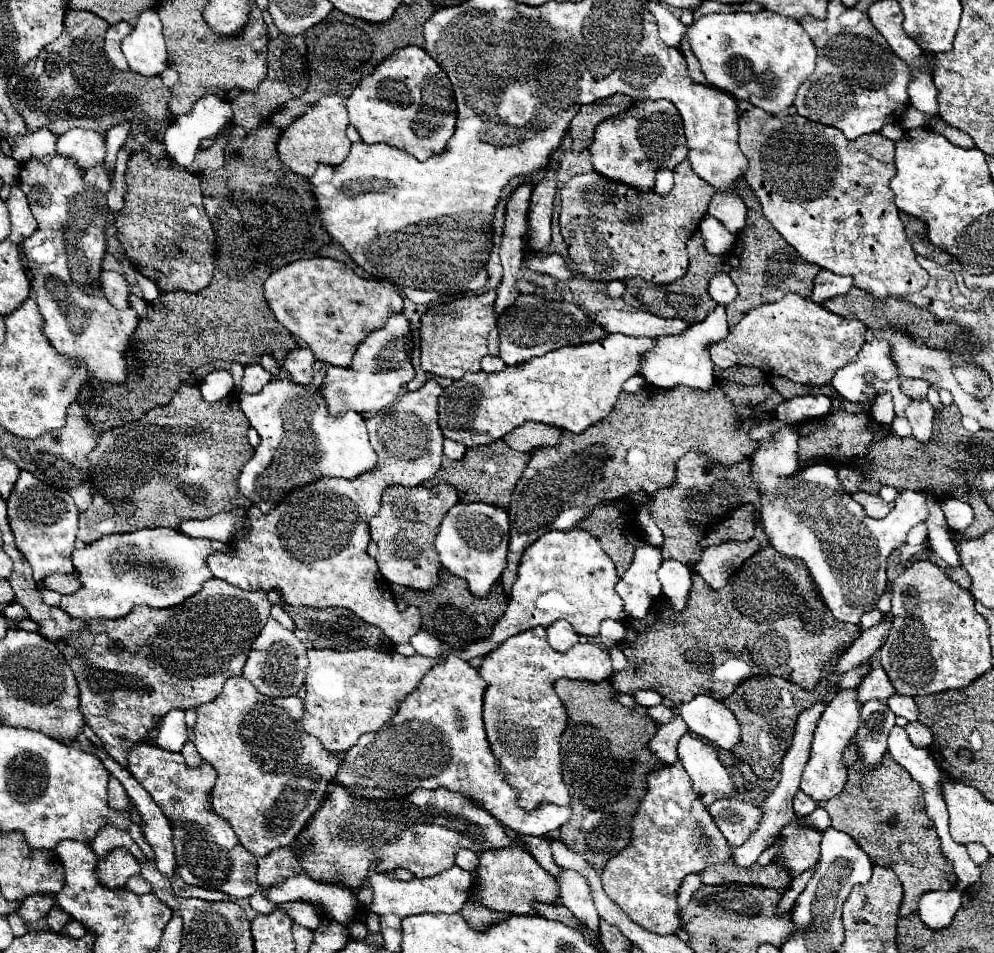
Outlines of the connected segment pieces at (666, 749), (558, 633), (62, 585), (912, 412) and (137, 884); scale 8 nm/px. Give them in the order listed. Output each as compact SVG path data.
M673 715L669 723L661 725L659 731L655 733L655 739L651 739L649 747L653 749L653 753L663 759L665 763L675 763L677 761L677 743L679 739L687 733L685 721L679 715Z
M561 619L561 621L555 621L553 625L547 627L547 639L555 651L563 653L579 642L579 635L573 631L571 623Z
M53 573L53 575L47 575L45 579L43 579L43 585L47 587L47 589L53 589L53 591L57 591L57 593L73 593L73 591L77 591L77 587L81 587L79 583L77 583L77 577L73 577L73 575L65 575L65 573Z
M913 401L907 407L907 419L913 427L913 437L925 447L931 441L933 429L933 409L929 401Z
M135 875L133 879L129 879L129 883L125 885L125 889L131 889L133 893L139 893L139 895L151 893L151 885L149 885L149 881L143 875Z

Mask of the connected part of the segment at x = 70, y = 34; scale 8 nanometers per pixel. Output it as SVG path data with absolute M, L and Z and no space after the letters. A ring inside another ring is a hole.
M67 9L63 35L59 35L37 57L33 57L25 67L21 67L21 71L17 71L15 75L9 77L9 87L7 87L9 99L11 99L13 107L17 109L17 113L25 119L29 131L37 131L37 129L45 127L55 135L63 135L65 131L69 131L73 127L81 127L81 129L93 129L97 133L107 133L111 127L127 121L127 123L131 123L131 131L127 135L123 149L129 153L139 153L139 151L147 153L153 161L159 163L161 159L167 157L167 151L163 145L163 131L167 127L167 117L169 117L169 123L173 123L173 117L169 111L171 89L163 85L161 77L143 77L135 71L117 71L109 63L109 59L103 51L103 39L105 39L107 27L109 27L109 23L91 11ZM139 133L149 137L147 145L139 145L135 141L135 135L139 135Z

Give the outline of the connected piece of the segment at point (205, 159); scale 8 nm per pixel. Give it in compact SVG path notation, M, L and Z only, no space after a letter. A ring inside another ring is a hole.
M221 135L215 139L215 143L205 149L205 151L199 151L197 153L197 159L191 167L187 167L191 173L199 173L199 171L205 171L205 169L221 169L223 167L223 159L225 159L225 145L227 145L227 135Z

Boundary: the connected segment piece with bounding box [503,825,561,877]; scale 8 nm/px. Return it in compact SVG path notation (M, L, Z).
M503 825L503 827L505 827L505 833L507 833L507 837L511 839L513 845L525 847L549 873L553 873L555 877L559 877L559 871L561 871L561 869L555 865L555 861L553 861L553 857L551 857L549 841L547 841L545 837L523 837L523 835L515 833L513 829L509 829L507 825Z

